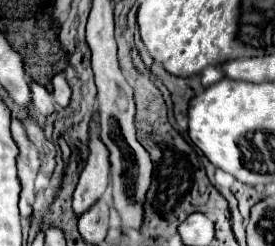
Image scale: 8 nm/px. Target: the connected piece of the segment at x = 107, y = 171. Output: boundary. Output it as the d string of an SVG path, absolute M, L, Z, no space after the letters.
M95 109L91 123L89 123L89 161L79 177L77 189L73 193L73 211L81 215L87 211L99 197L105 195L111 175L109 151L99 137L99 111Z

